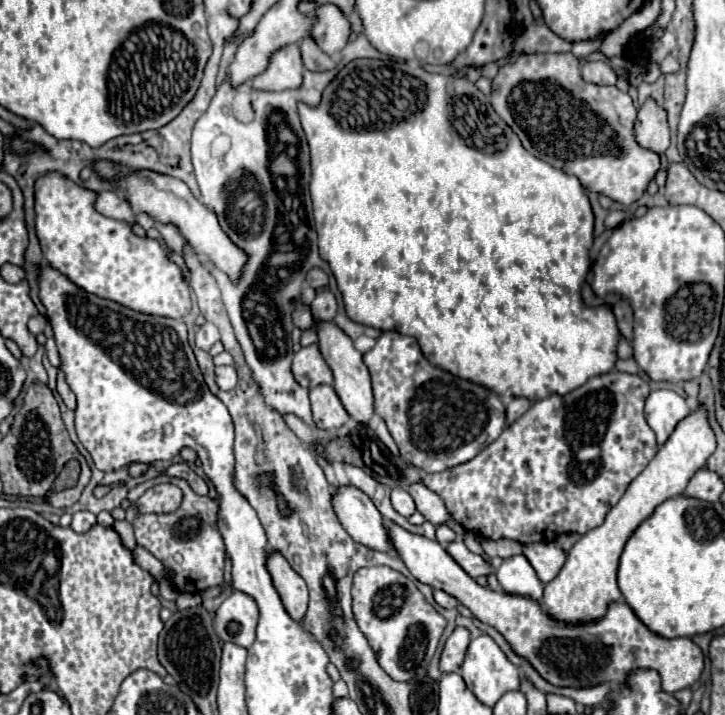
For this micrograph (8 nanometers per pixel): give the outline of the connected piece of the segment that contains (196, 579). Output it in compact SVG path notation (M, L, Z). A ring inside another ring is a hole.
M159 476L153 480L147 480L143 484L137 484L127 494L131 506L127 508L127 522L135 530L137 544L145 546L157 560L163 562L165 570L171 572L171 584L177 588L177 592L203 592L205 588L219 586L223 582L223 564L225 564L225 546L223 538L217 530L217 512L219 504L211 500L209 496L199 496L191 490L191 486L181 478L169 478ZM161 482L175 482L183 490L183 502L175 512L169 514L141 514L135 508L135 502L139 496L143 496L145 490L149 490L153 484Z

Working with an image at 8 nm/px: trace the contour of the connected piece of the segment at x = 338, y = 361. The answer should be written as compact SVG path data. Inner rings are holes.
M321 322L319 324L319 348L321 348L321 354L325 358L325 362L329 364L329 368L333 370L333 376L335 376L335 382L333 382L333 388L335 392L339 394L345 410L349 412L349 416L353 420L357 420L359 424L369 424L371 416L375 414L373 410L373 392L371 392L371 378L369 378L369 370L367 366L363 364L361 360L361 352L357 352L353 348L353 342L351 338L341 330L337 328L335 324L331 322Z

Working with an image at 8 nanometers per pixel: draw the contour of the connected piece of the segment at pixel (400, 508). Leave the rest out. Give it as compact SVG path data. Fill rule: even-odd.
M391 490L391 504L405 518L409 518L415 512L415 502L407 490Z

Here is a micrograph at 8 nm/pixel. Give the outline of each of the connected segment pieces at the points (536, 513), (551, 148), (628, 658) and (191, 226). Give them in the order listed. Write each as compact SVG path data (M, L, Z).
M611 370L607 374L589 378L583 386L571 390L565 396L551 394L543 400L533 402L531 410L527 410L521 418L517 418L513 424L509 424L503 430L503 434L495 442L491 442L487 448L483 448L473 460L469 460L465 464L459 464L451 470L443 470L443 472L437 472L437 474L425 474L423 484L443 498L451 518L457 524L461 524L467 532L473 532L477 536L479 534L485 536L487 540L509 538L509 540L515 540L519 544L531 544L531 542L555 540L559 534L585 534L585 532L589 532L589 530L603 524L607 512L619 502L619 498L623 496L623 490L627 490L627 482L631 482L631 478L635 478L635 474L639 474L639 470L643 470L643 466L647 466L647 462L655 456L655 450L659 450L657 442L655 442L655 434L647 426L645 416L643 416L643 404L645 404L649 392L651 392L649 384L637 374L625 374L625 372L619 372L619 370Z
M571 52L517 56L517 60L505 64L493 78L491 104L507 126L511 126L511 130L519 136L527 152L545 160L557 170L577 176L583 188L589 192L605 194L611 200L629 206L641 198L649 180L653 180L659 170L659 156L651 150L643 150L633 140L637 108L631 96L615 86L595 86L583 82L579 74L579 60Z
M389 520L385 526L395 554L403 560L413 578L435 590L455 596L475 614L475 618L495 626L513 646L513 650L527 658L551 684L575 688L595 686L599 682L623 684L631 670L651 668L661 674L663 690L677 692L697 682L705 668L703 652L691 638L663 638L651 632L625 602L613 602L599 622L591 622L587 626L563 626L563 622L547 618L547 614L541 610L541 604L531 602L531 598L519 598L479 586L467 572L463 572L463 568L437 540L411 534Z
M129 174L127 178L121 178L121 188L125 190L125 198L131 202L131 208L139 212L147 212L151 218L169 222L177 226L181 236L185 236L199 254L209 256L211 262L215 262L217 268L229 274L229 278L239 278L239 270L243 270L243 262L247 262L247 256L219 230L219 222L207 206L203 206L187 188L185 182L179 182L177 178L167 178L163 174Z

